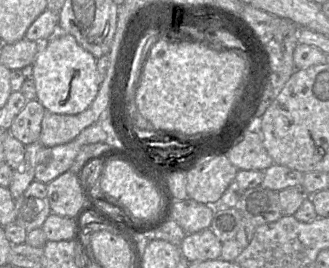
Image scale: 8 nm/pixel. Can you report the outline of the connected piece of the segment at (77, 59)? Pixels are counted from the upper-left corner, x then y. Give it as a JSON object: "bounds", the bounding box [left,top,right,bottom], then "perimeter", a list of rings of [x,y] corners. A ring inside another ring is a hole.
{"bounds":[33,33,100,115],"perimeter":[[[57,33],[42,43],[33,65],[37,100],[52,113],[75,115],[85,111],[95,100],[100,89],[97,58],[84,49],[67,33]]]}

